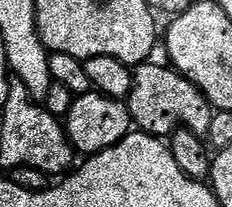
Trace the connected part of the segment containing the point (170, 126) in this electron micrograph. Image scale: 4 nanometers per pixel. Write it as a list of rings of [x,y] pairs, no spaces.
[[[152,61],[143,70],[133,70],[132,88],[126,104],[128,112],[132,114],[133,124],[140,125],[144,119],[143,130],[147,134],[168,137],[177,129],[187,129],[201,137],[207,137],[210,133],[210,121],[214,114],[212,103],[185,75],[171,66],[159,67],[156,61]]]

